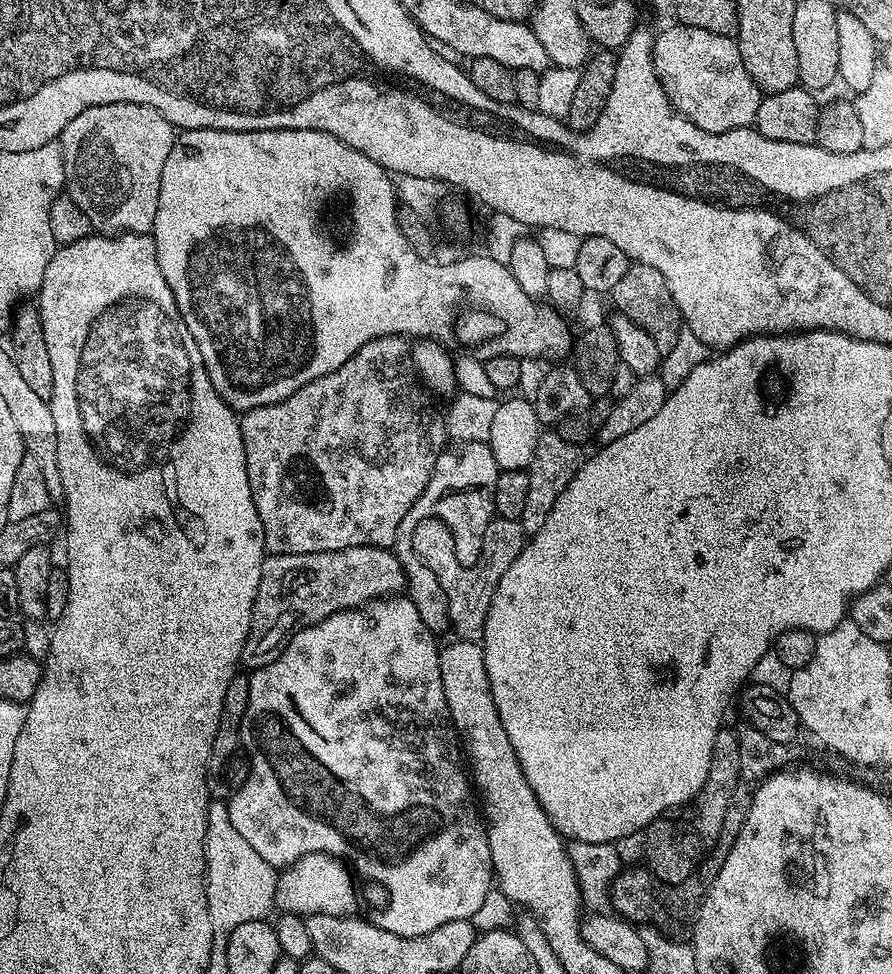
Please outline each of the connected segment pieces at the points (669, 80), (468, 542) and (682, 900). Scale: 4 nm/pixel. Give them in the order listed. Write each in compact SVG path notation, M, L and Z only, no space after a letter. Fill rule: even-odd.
M673 23L671 27L655 33L652 61L673 109L707 132L753 127L762 93L754 78L746 74L735 39L710 34L710 30L694 30L685 24Z
M474 484L474 486L458 486L458 488L450 488L450 490L432 490L430 485L426 486L426 490L422 490L422 494L414 502L414 506L406 514L406 518L402 518L402 526L398 526L398 534L396 535L396 543L394 551L399 560L402 554L408 552L408 540L412 536L412 525L416 524L420 517L426 517L429 513L435 513L436 516L443 516L450 524L455 527L455 543L461 554L478 554L484 549L484 535L486 534L486 526L494 518L496 507L494 506L494 485L486 486L486 484Z
M647 867L621 871L610 893L610 904L623 919L640 926L656 928L669 940L688 942L696 929L696 918L700 915L700 901L704 899L705 885L689 882L669 886L649 872Z

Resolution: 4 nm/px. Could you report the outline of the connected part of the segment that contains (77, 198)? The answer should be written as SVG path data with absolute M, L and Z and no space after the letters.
M107 104L90 106L78 114L62 130L58 141L64 155L66 195L90 218L93 229L100 234L122 232L151 233L154 214L158 214L158 194L162 186L162 166L170 158L174 139L174 125L161 112L148 104Z

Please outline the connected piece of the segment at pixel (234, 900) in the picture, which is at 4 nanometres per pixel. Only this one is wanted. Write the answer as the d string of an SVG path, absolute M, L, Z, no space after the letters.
M213 799L208 806L208 833L204 836L204 858L204 885L208 895L210 922L214 926L214 948L217 953L223 954L230 934L234 934L234 930L242 926L242 922L268 920L273 915L278 872L270 866L270 862L266 862L266 858L262 858L262 854L254 851L254 846L250 846L246 838L242 838L240 831L234 827L234 822L230 822L230 810L223 799Z

